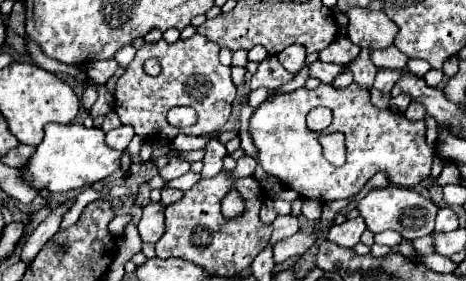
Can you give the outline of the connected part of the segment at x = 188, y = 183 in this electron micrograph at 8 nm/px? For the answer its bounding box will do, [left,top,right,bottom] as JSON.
[165,171,201,191]

